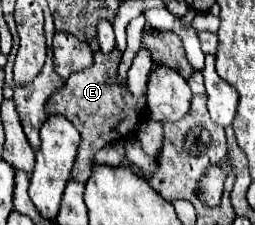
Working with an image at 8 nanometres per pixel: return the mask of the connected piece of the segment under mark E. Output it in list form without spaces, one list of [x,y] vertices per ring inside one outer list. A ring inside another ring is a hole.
[[[116,48],[110,54],[104,54],[102,50],[98,50],[94,54],[94,64],[86,70],[74,72],[66,80],[66,86],[58,90],[48,100],[48,106],[46,106],[48,114],[64,114],[70,122],[74,122],[74,126],[78,128],[82,136],[76,164],[72,170],[72,178],[80,184],[86,184],[86,180],[90,178],[90,172],[92,172],[90,166],[92,166],[94,154],[106,144],[114,140],[122,140],[126,134],[136,132],[138,122],[146,114],[146,94],[140,98],[134,98],[130,90],[126,90],[126,84],[122,84],[122,80],[118,78],[120,60],[122,60],[122,54]],[[118,128],[122,132],[118,132]]]

